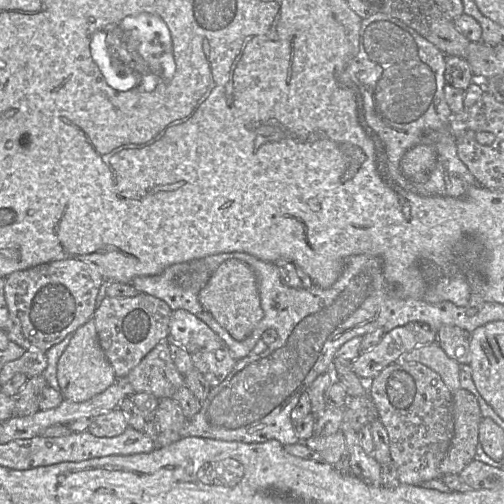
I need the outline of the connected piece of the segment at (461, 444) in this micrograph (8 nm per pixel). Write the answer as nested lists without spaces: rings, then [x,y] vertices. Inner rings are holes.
[[[461,388],[452,394],[454,435],[440,464],[442,475],[459,475],[474,460],[479,445],[479,424],[483,418],[479,403],[473,394]]]

